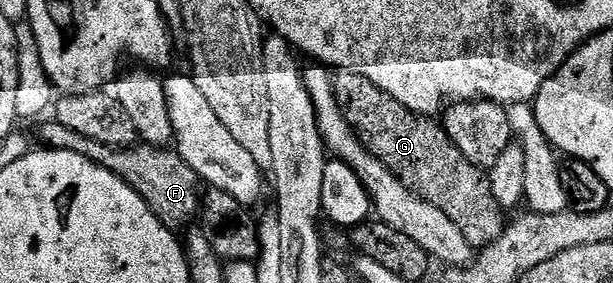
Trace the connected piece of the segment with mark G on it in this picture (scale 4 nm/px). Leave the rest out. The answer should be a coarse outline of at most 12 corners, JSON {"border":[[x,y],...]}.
{"border":[[346,69],[361,144],[473,246],[503,235],[490,174],[440,120]]}

